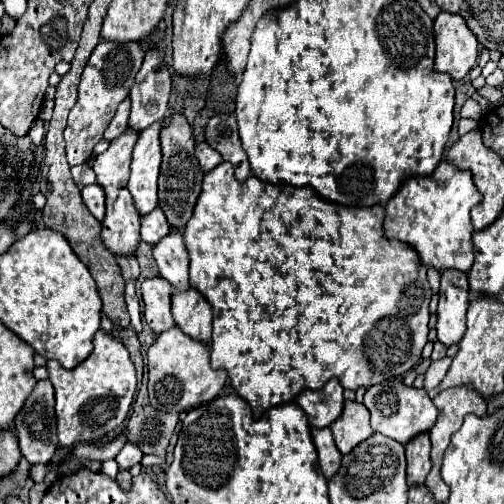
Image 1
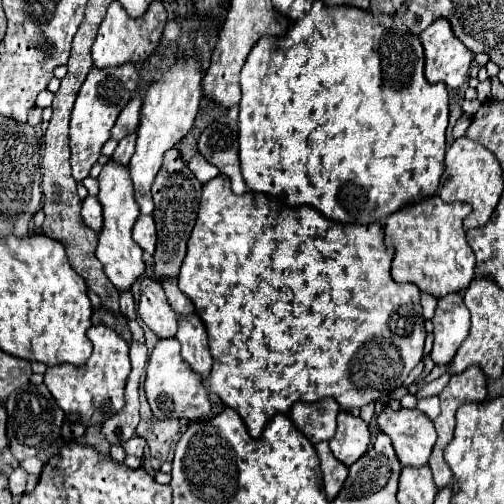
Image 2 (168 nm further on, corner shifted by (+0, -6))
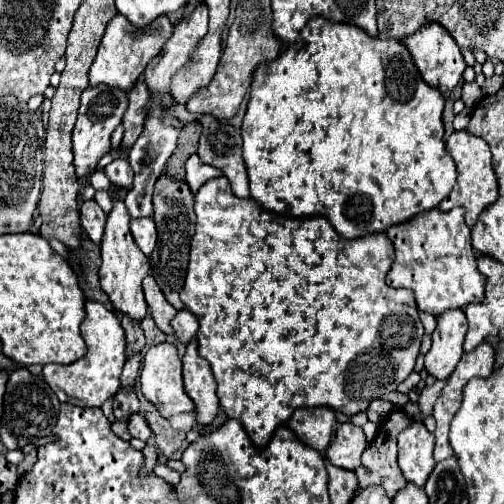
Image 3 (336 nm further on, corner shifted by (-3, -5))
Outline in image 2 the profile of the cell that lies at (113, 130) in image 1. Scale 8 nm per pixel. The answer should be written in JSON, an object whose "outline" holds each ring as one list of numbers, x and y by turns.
{"outline":[[133,97,133,99,125,105,125,109,119,113,119,119,117,119,117,123,113,125,113,131,111,131,111,137,113,137,115,141,123,139,123,137,129,135,133,129,137,129,141,105,143,105,141,97]]}

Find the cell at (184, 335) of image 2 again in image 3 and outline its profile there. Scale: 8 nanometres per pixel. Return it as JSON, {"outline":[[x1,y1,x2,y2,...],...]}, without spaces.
{"outline":[[192,340,186,346,186,356,184,356,184,390,194,402,194,412,196,412,196,422,202,426,212,424,212,420,218,414,218,396,216,396,216,380,212,376,210,364,198,356,196,340]]}

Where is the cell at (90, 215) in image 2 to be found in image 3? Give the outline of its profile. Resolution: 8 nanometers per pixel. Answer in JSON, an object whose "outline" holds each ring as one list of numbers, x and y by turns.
{"outline":[[94,200,80,204,80,222,82,222,82,228,88,234,88,238,94,244,100,244,102,234,104,234,104,226,106,226,106,214,102,212,102,208]]}

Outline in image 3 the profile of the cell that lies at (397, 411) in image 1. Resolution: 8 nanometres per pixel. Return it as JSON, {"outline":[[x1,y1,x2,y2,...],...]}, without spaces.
{"outline":[[414,422,398,434,398,466,404,478,420,488,426,484,426,478,436,464,432,448,434,434,430,434,422,422]]}

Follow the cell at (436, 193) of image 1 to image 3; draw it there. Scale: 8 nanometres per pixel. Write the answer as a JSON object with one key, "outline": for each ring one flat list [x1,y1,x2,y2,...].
{"outline":[[434,208,404,224,390,226,386,234,396,252,394,264,386,274,386,284,392,288,410,288,420,312,440,316,446,310,482,302,484,278,476,268,476,252,470,244,470,228,464,222,462,208,452,208,450,212]]}

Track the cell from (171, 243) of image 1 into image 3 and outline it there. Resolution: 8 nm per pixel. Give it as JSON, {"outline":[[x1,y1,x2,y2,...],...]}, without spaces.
{"outline":[[182,310,176,314,176,318,170,322,172,328,174,328,174,334,178,338,178,342,182,344,188,344,196,338,196,332,198,332,198,318,188,312,188,310]]}

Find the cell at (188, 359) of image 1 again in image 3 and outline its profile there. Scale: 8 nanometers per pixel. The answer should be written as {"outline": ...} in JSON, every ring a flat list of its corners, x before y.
{"outline":[[172,342,156,344,144,354,142,370,140,370,140,386,142,386,142,394,146,396,146,400,150,400,164,418,170,418,170,416,180,414,180,412,192,412,194,410,192,400,184,392,182,362,180,362,176,346]]}

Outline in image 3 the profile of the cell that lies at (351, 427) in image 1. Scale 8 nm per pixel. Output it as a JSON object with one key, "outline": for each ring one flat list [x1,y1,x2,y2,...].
{"outline":[[344,422,336,426,336,434,332,444,326,450,326,460,330,460,338,468,356,470,360,466,360,456,366,448,366,438,362,428]]}

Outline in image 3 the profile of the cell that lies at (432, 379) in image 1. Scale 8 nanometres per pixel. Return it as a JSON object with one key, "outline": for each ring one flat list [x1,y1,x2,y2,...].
{"outline":[[436,380,432,386,426,386,426,388,420,392,418,406,420,406,420,412,422,412,422,420,428,418,428,416,432,414,432,410,434,410,434,402,436,402,436,398,440,396,442,388,444,388,444,382]]}

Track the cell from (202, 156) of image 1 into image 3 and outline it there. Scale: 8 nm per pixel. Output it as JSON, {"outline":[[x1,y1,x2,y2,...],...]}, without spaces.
{"outline":[[198,154,190,156,188,162,186,162,186,178,184,180,186,180,186,184,190,186,192,192,198,192,202,184,206,184,212,178,220,178,220,176,222,176,222,172,218,168,210,166,210,164,204,164,198,158]]}

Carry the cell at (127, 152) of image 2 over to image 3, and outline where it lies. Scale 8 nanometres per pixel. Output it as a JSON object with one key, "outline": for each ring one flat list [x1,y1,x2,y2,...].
{"outline":[[116,158,112,164,108,164,104,168,104,174,112,180,112,184,116,184,124,190,130,190,132,180,134,180,134,172,132,172,128,160,124,160,124,158]]}

